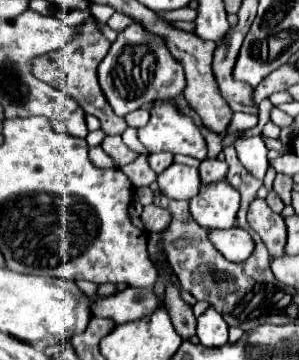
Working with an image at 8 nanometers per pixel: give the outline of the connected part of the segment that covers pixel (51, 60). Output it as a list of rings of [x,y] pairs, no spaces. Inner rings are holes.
[[[84,21],[82,25],[78,25],[80,31],[84,31],[82,35],[78,35],[78,39],[70,41],[64,49],[58,49],[58,51],[52,51],[48,55],[42,55],[40,59],[36,59],[34,63],[34,75],[50,85],[54,85],[56,89],[64,91],[68,97],[72,97],[74,101],[78,101],[78,105],[90,113],[90,115],[96,115],[102,123],[102,131],[106,135],[120,135],[124,129],[126,129],[126,121],[124,117],[118,117],[112,107],[108,105],[100,85],[98,85],[98,77],[96,77],[96,67],[100,63],[100,59],[104,59],[104,55],[108,53],[108,47],[110,47],[110,41],[98,31],[96,25]],[[58,67],[58,73],[56,69]],[[60,67],[66,67],[66,73],[60,73]]]

